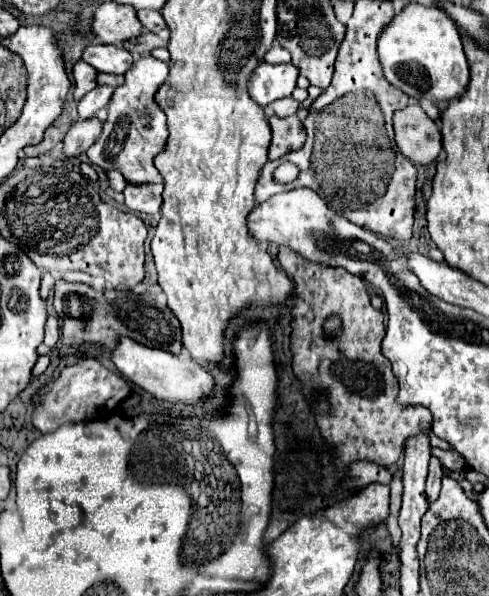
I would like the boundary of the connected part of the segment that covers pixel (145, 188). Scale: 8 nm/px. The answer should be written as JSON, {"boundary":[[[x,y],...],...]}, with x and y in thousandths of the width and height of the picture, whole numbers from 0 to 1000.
{"boundary":[[[262,309],[254,315],[254,342],[270,356],[315,359],[331,346],[331,309]]]}

